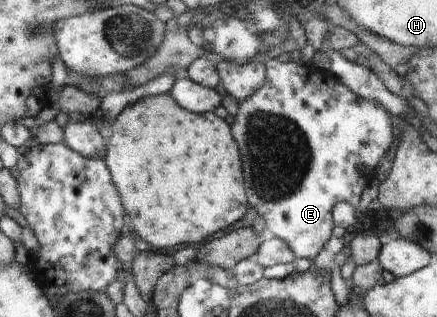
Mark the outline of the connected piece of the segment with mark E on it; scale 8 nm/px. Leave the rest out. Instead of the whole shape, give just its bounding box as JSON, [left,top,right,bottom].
[230,55,393,262]

